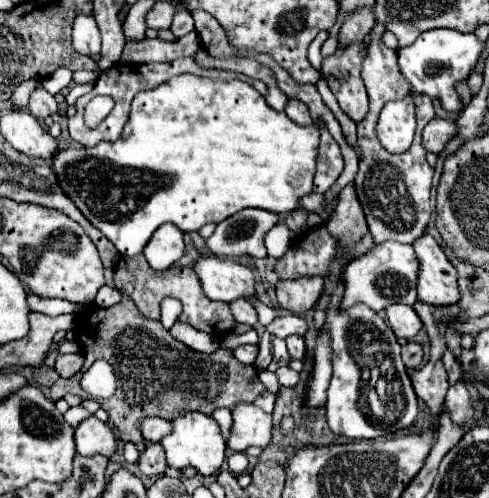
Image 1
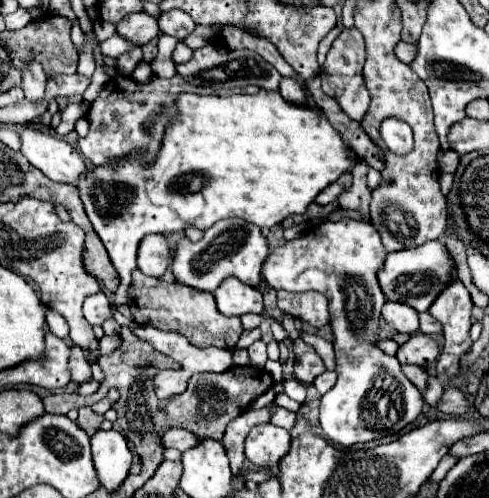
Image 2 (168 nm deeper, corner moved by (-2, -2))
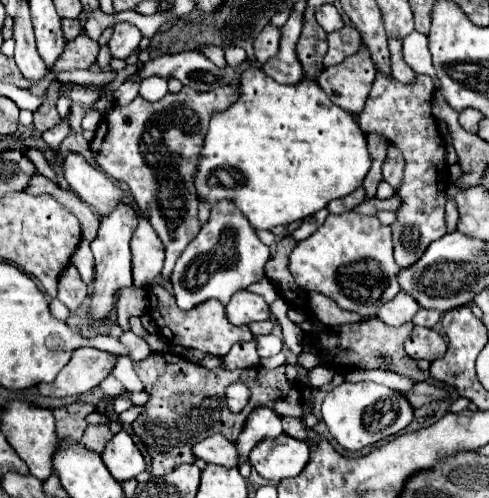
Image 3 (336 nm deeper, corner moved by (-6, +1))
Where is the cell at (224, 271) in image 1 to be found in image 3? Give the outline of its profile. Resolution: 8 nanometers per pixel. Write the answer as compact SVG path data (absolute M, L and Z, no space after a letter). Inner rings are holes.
M244 290L244 292L238 292L236 296L232 296L230 304L226 306L226 316L234 326L244 326L244 324L268 320L270 310L262 296L256 296L252 292Z

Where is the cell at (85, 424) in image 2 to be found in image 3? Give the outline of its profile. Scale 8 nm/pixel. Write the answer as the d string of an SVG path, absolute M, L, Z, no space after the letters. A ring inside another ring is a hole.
M90 424L86 428L86 432L84 432L84 436L82 436L80 442L82 442L82 446L86 450L102 454L104 448L106 448L106 444L108 444L108 440L112 440L112 436L114 434L112 434L112 430L106 424Z

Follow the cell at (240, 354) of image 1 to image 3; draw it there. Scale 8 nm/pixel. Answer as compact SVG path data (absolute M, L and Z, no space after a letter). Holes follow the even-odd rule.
M268 334L268 336L256 336L256 348L258 348L258 354L262 358L274 356L274 354L278 354L282 350L282 340L272 336L272 334Z

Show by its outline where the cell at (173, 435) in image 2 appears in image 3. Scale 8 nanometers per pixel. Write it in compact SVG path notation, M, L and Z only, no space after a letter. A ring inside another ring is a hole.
M214 434L208 440L202 440L194 448L196 456L210 462L210 464L220 464L224 468L234 468L240 464L238 460L238 450L232 442L228 442L222 434Z

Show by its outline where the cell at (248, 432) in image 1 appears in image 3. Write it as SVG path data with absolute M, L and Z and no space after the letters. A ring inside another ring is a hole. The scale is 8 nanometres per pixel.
M280 436L276 440L262 440L250 452L252 468L266 480L280 482L298 476L310 460L310 448L302 440Z

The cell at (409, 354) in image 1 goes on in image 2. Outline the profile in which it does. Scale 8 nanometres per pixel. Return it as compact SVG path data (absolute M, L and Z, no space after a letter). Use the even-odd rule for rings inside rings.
M416 333L404 345L400 345L396 357L400 363L412 363L412 365L428 367L438 357L438 345L432 337L428 337L424 333Z

